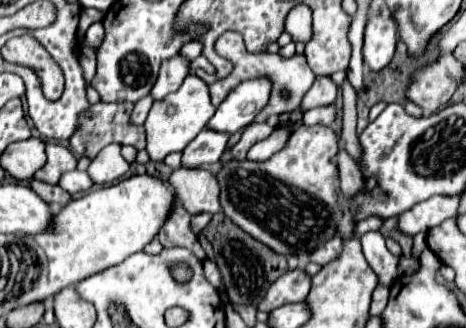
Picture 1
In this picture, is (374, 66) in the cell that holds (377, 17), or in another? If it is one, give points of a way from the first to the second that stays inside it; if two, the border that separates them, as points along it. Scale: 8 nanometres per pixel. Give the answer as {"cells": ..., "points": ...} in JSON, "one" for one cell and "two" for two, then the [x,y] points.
{"cells":"one","points":[[370,42]]}

